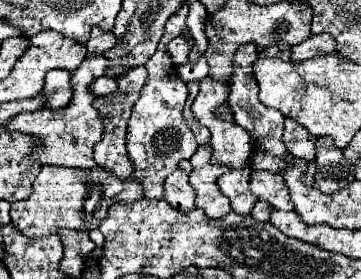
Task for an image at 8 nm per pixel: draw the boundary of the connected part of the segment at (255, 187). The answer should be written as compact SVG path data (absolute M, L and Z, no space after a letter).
M254 170L250 180L250 190L258 200L270 202L276 210L294 210L294 204L288 194L288 186L282 174L272 174L266 170Z

